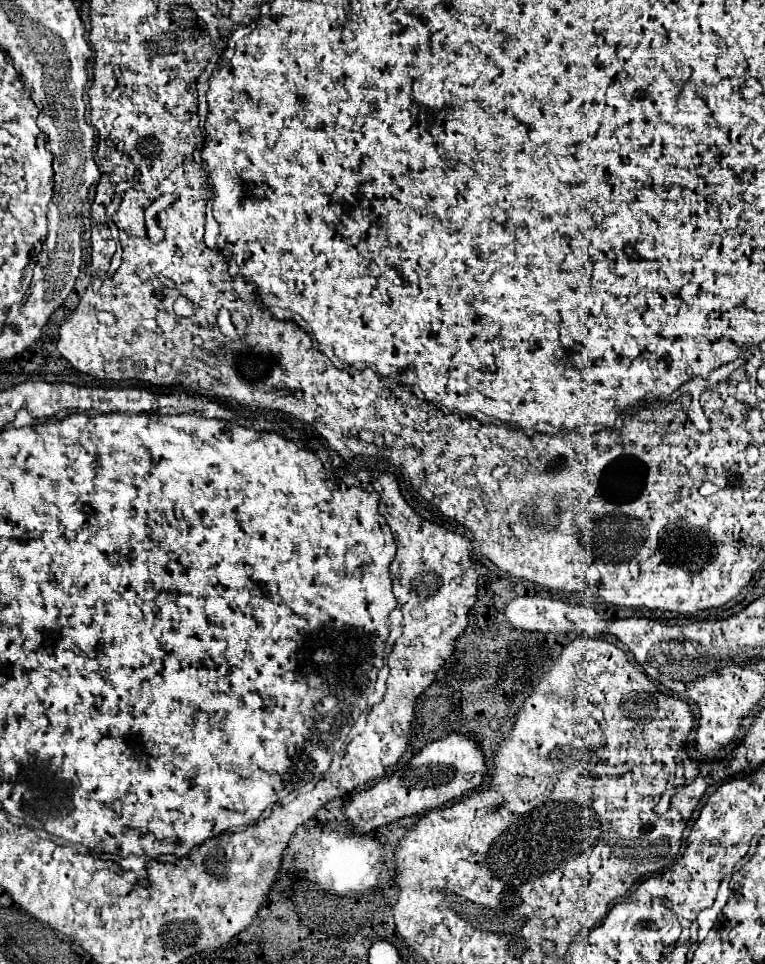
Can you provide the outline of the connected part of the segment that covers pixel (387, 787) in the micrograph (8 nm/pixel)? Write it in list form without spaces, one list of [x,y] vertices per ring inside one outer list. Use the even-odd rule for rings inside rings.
[[[448,735],[428,743],[408,763],[402,763],[394,773],[386,775],[374,787],[358,791],[352,799],[344,801],[344,813],[354,831],[368,833],[380,825],[388,825],[402,817],[412,817],[428,809],[438,809],[452,799],[458,799],[482,785],[486,777],[484,753],[476,741],[464,735]]]

